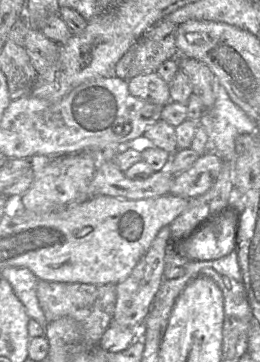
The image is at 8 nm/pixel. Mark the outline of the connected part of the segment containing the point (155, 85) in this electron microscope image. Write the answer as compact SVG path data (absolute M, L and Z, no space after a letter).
M157 72L140 74L128 80L130 94L142 101L165 107L170 101L170 84Z

